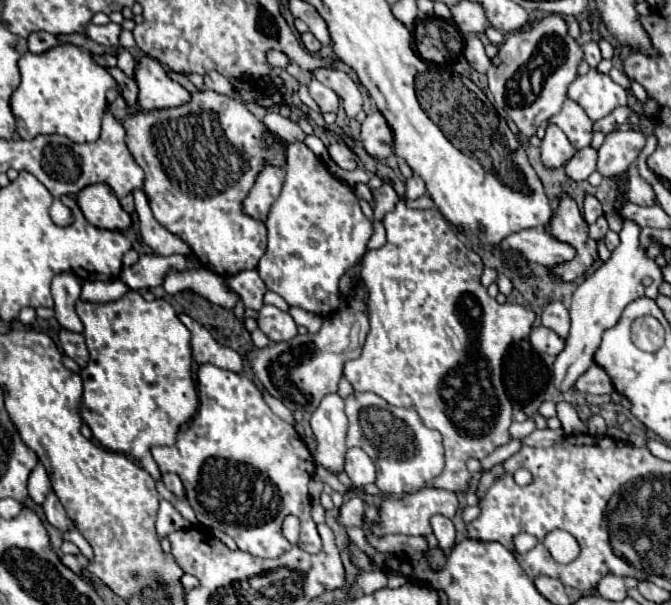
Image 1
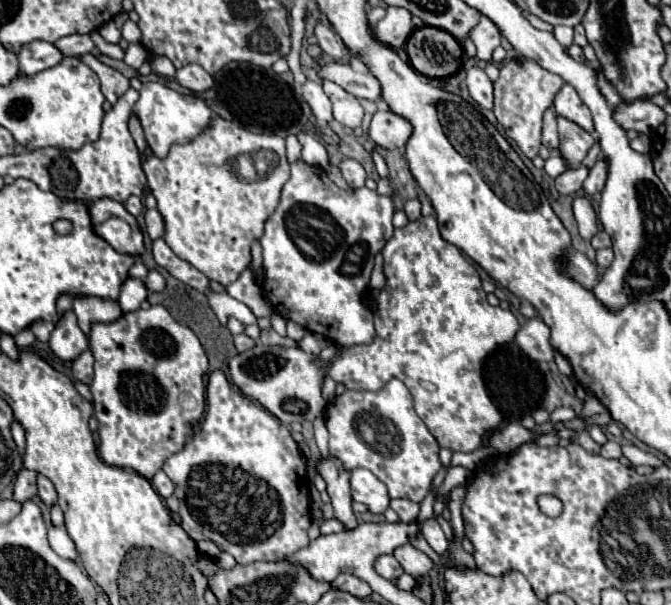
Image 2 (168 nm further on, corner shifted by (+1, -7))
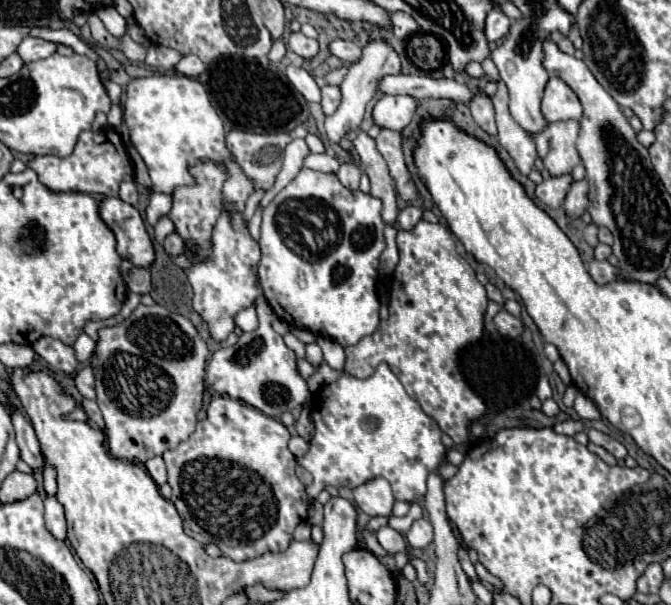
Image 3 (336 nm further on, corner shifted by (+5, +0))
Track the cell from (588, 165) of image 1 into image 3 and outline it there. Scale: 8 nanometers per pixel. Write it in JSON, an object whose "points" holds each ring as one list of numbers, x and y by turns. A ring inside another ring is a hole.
{"points":[[559,176,559,178,547,178,535,188,535,196,549,208,559,208,563,204,563,198,567,194,567,188,571,186,571,176]]}

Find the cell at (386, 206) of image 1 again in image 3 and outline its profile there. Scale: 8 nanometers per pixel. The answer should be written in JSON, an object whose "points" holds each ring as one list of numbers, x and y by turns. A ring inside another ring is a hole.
{"points":[[301,168,301,172,297,174,297,178,293,178,271,202,269,206,263,210,263,222,261,222,261,266,259,266,259,278,261,278,261,286,265,292,265,300,271,306,271,310,285,320,289,326,297,326,297,328,307,328,319,336,325,338,333,338,337,340,343,348,345,346,353,346,355,342,359,342,363,336,369,336,377,330,379,326,379,298,375,294,375,284,377,284,377,268,379,268,379,256,385,248,385,238,383,238,383,230,385,224,381,220,381,204,379,200,375,200,369,194,363,192,351,192,345,186,341,186,341,182,337,180,335,174,325,174,325,172,315,172,309,168]]}

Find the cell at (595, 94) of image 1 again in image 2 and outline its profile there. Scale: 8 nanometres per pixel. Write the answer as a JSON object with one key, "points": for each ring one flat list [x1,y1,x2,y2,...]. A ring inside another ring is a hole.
{"points":[[571,85,561,87,553,105,555,105,557,115,575,121,579,127,583,127,585,131,589,131,595,137,595,127,591,125,591,111,587,109,587,105,583,105,579,93,575,93,575,89,571,89]]}

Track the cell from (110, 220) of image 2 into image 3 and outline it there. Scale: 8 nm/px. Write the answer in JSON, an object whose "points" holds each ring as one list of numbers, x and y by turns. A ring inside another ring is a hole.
{"points":[[105,198,101,202,101,218,117,238,117,252,131,260,137,268,149,268,155,262,155,248,145,228,141,214,119,198]]}

